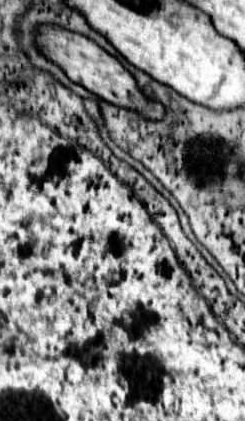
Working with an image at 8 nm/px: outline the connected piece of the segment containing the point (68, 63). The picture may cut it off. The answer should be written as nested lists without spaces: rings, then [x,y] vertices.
[[[43,26],[39,30],[37,40],[43,48],[43,54],[49,60],[59,64],[73,82],[81,84],[83,88],[87,88],[89,92],[93,92],[101,100],[115,104],[115,106],[121,106],[121,108],[127,108],[127,110],[133,110],[133,112],[137,112],[137,114],[141,114],[143,118],[149,118],[149,120],[163,120],[165,118],[165,106],[161,102],[147,98],[141,92],[141,88],[137,86],[135,76],[129,70],[125,70],[115,56],[107,54],[93,40],[89,40],[81,34],[61,30],[57,26]]]

